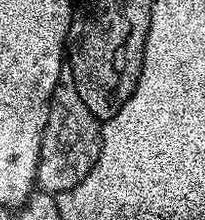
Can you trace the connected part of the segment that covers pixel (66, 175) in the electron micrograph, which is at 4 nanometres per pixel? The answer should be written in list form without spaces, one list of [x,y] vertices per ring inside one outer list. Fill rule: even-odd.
[[[64,68],[59,77],[57,88],[49,100],[49,116],[41,140],[41,152],[37,164],[37,186],[40,191],[58,196],[73,188],[93,168],[99,155],[101,122],[85,108],[85,100],[77,96],[75,81],[70,69]]]

